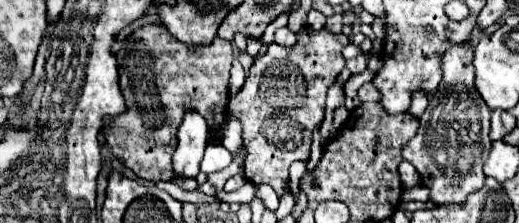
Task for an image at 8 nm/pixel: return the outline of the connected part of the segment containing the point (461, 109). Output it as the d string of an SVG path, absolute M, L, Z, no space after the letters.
M469 44L453 46L443 56L443 80L437 94L429 100L421 116L421 126L409 144L403 148L403 160L411 162L421 174L423 184L431 190L431 202L451 204L465 202L467 194L479 190L485 182L483 162L489 156L489 118L491 110L477 96L473 84L473 50Z

